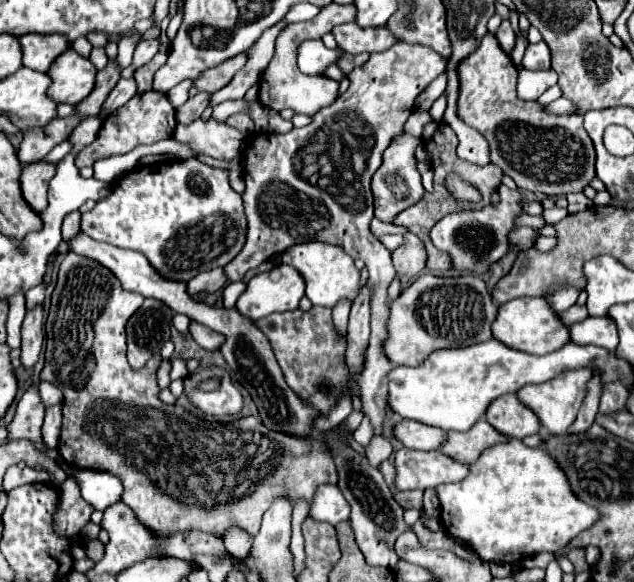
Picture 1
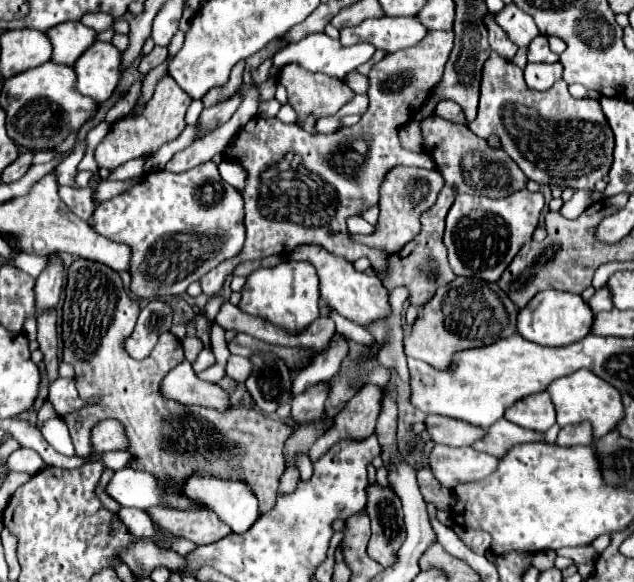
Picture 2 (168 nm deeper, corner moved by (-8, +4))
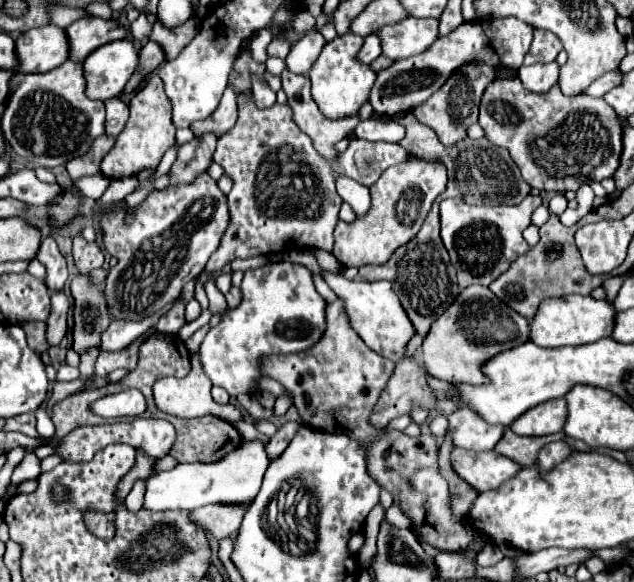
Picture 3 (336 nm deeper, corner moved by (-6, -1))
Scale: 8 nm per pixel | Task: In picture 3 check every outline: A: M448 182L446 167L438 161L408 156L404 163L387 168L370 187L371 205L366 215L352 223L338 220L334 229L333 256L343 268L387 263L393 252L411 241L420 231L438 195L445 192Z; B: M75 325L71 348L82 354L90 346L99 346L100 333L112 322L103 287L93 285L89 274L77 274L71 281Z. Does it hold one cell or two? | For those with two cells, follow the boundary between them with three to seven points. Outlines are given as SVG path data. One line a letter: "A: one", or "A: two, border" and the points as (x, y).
A: one
B: one

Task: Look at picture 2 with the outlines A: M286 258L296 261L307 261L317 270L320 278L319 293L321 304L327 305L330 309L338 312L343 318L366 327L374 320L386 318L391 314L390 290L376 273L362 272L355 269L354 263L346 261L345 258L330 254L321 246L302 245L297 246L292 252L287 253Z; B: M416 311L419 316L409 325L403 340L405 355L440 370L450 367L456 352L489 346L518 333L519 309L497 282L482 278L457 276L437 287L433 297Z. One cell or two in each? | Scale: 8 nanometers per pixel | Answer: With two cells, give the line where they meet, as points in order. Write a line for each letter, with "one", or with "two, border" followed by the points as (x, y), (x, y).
A: one
B: one

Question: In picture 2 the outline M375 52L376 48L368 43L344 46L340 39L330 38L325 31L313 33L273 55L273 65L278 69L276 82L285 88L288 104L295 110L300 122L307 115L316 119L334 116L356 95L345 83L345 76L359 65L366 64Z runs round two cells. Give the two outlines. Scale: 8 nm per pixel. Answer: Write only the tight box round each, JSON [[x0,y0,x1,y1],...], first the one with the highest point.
[[272,31,376,79],[276,63,356,122]]

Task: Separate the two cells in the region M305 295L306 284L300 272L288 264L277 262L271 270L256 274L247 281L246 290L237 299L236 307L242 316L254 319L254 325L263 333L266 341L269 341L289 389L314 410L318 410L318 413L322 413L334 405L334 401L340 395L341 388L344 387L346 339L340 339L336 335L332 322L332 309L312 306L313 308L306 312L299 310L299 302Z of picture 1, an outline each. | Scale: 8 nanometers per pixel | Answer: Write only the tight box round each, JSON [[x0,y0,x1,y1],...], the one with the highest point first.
[[236,263,306,319],[254,307,346,413]]

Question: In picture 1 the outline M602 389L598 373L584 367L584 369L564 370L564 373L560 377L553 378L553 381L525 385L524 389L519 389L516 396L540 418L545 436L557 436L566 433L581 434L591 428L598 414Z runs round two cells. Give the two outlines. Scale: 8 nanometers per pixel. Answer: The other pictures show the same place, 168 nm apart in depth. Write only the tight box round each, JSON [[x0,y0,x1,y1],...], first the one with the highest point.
[[516,369,594,436],[567,372,603,434]]

